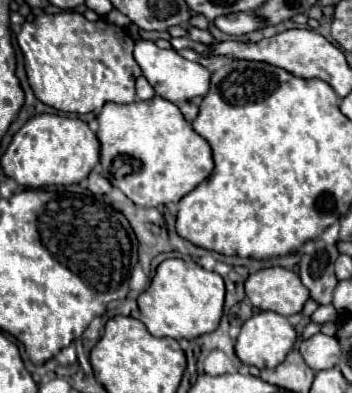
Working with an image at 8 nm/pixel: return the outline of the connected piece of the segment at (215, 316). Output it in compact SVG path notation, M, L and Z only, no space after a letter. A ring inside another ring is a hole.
M169 258L157 266L151 286L137 298L141 310L139 320L153 336L193 340L201 334L213 332L219 326L223 314L223 298L225 284L217 272L207 272L193 260Z

